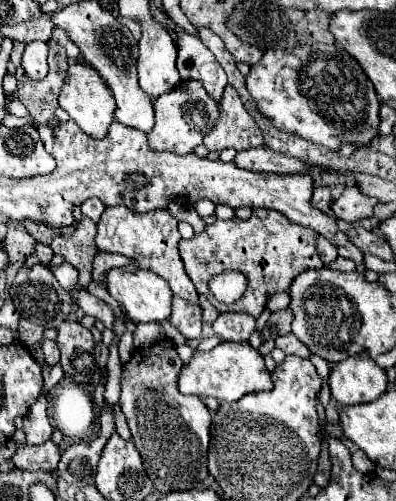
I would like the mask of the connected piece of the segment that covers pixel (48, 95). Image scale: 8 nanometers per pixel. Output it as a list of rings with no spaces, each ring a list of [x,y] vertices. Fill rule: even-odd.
[[[50,43],[50,73],[42,81],[32,81],[28,75],[18,79],[18,97],[30,111],[36,125],[44,125],[54,117],[58,109],[58,95],[62,91],[62,81],[68,69],[64,49],[56,43]]]

